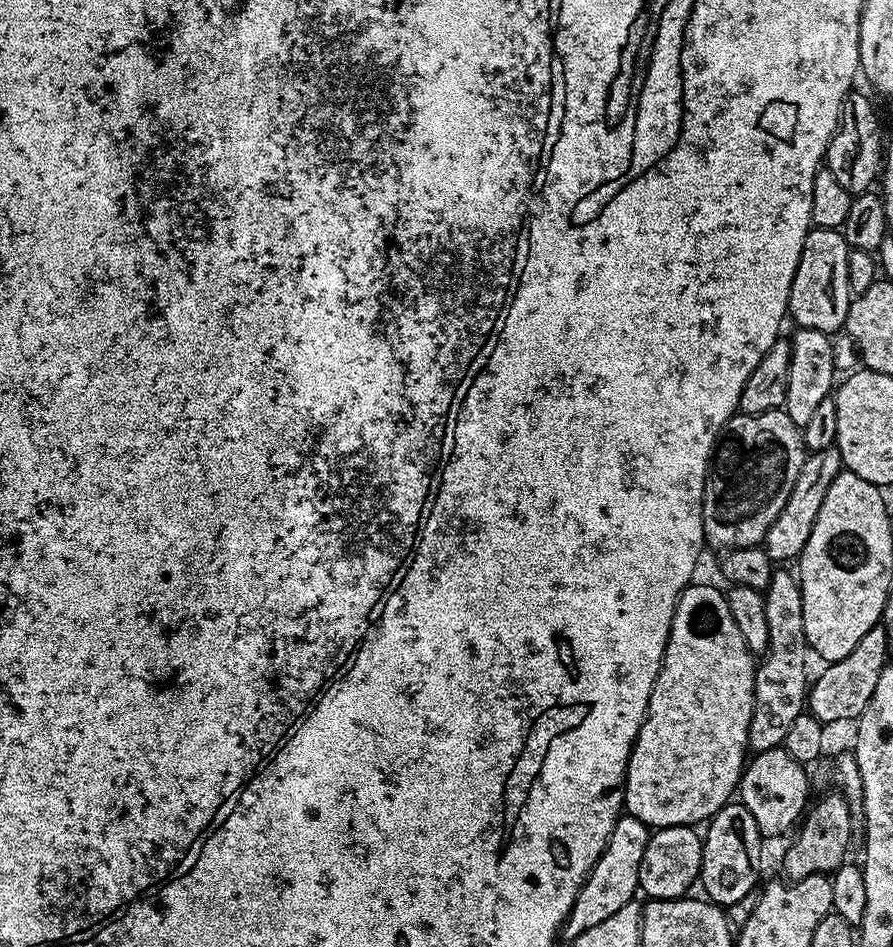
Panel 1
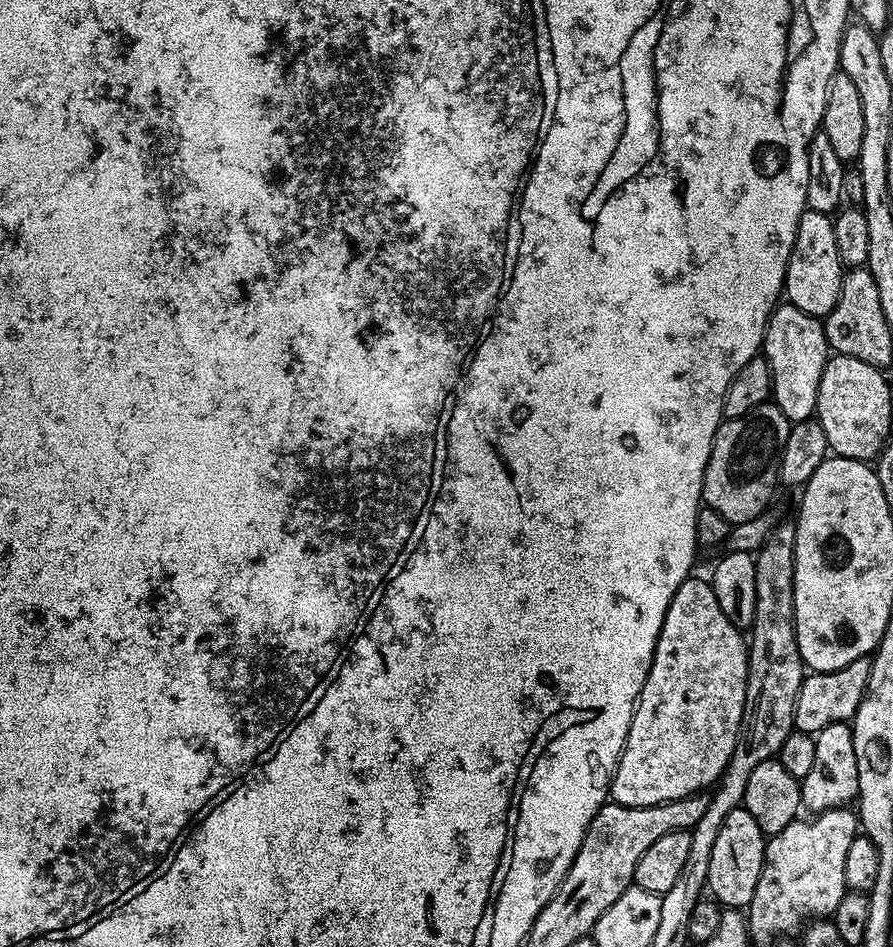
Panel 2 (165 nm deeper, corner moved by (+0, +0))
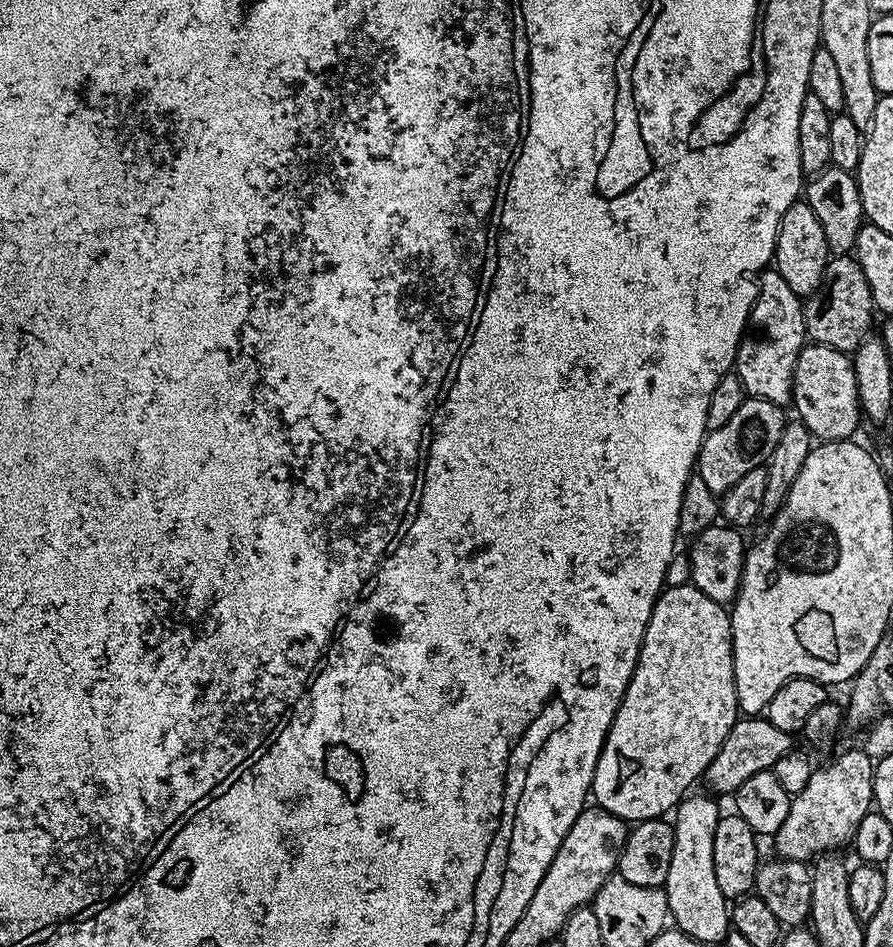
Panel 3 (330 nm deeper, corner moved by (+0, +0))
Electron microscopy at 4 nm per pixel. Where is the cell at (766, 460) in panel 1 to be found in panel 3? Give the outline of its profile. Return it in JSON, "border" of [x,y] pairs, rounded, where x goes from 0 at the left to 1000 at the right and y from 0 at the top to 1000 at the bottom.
{"border":[[[835,420],[813,450],[804,450],[804,454],[789,459],[782,483],[782,502],[797,520],[809,522],[839,496],[859,491],[880,447],[880,439],[873,435],[877,435],[875,428]]]}

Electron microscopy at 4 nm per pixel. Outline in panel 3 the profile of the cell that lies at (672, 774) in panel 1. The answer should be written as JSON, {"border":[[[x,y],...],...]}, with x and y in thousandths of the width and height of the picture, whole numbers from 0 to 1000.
{"border":[[[772,615],[754,621],[745,620],[735,630],[735,642],[728,648],[728,657],[723,661],[723,669],[719,674],[717,693],[712,697],[712,706],[701,724],[701,733],[695,737],[692,750],[688,754],[688,762],[683,767],[681,777],[672,793],[672,799],[663,823],[662,844],[670,847],[671,852],[680,853],[683,860],[695,864],[739,864],[745,861],[744,853],[751,854],[755,847],[763,844],[764,838],[772,835],[770,828],[787,820],[788,813],[795,809],[798,797],[806,786],[813,784],[816,769],[824,766],[826,749],[824,747],[824,721],[822,720],[822,695],[817,692],[817,646],[791,627],[779,624],[779,618]]]}

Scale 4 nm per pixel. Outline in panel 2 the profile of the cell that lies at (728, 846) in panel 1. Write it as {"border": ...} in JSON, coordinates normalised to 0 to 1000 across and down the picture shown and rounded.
{"border":[[[832,851],[817,855],[817,860],[813,860],[813,868],[809,868],[804,876],[804,886],[800,888],[800,902],[795,902],[795,923],[791,935],[792,941],[807,956],[837,957],[844,948],[844,936],[849,936],[849,927],[853,923],[857,890],[858,884],[849,872],[849,868],[844,868],[844,860],[837,857]]]}

